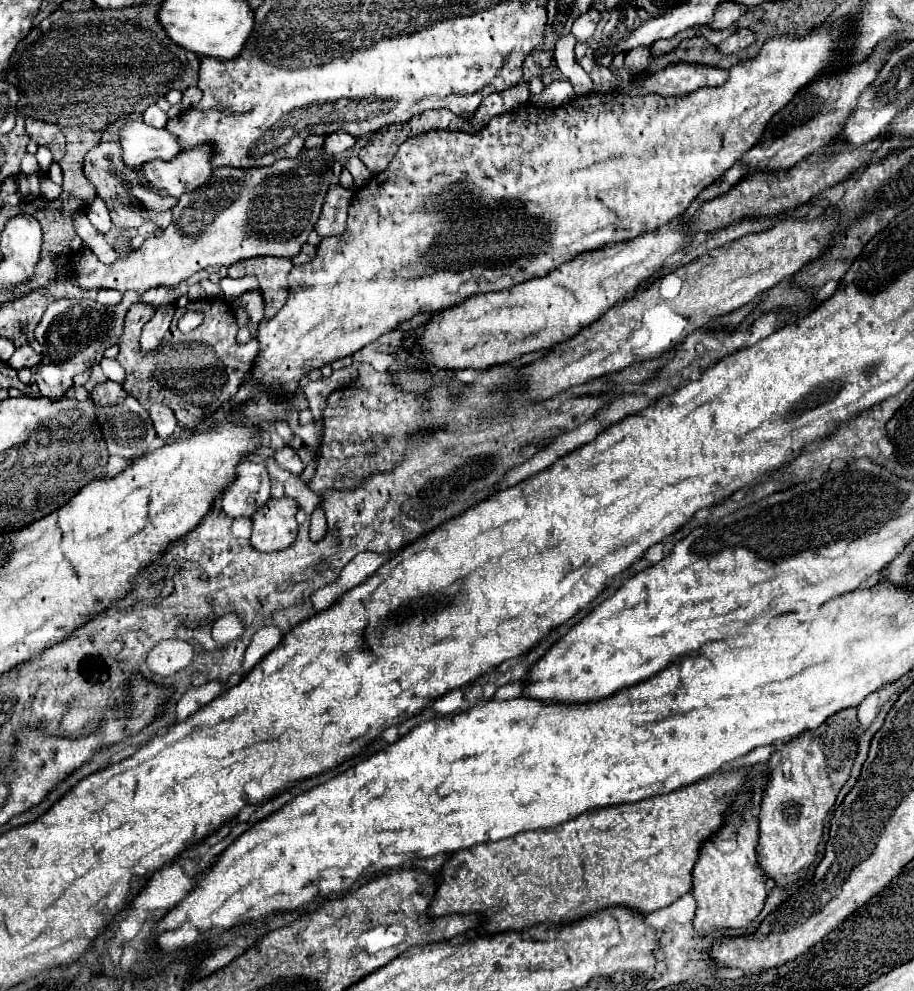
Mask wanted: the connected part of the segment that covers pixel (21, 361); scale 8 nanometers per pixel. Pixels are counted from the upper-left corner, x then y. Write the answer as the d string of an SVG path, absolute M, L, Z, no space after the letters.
M23 345L13 353L13 357L9 359L9 365L13 369L23 369L23 367L33 367L37 361L39 361L39 355L29 345Z

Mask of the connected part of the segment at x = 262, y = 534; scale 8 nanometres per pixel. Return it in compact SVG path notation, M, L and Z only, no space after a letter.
M271 497L253 517L253 533L249 539L251 545L263 553L287 549L295 541L299 529L295 513L297 503L293 499Z

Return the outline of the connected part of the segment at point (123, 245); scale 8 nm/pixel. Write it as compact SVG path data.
M117 237L117 241L115 241L113 249L115 249L115 253L117 253L117 257L119 257L119 259L127 257L127 255L133 251L133 247L131 247L131 241L129 241L127 237Z

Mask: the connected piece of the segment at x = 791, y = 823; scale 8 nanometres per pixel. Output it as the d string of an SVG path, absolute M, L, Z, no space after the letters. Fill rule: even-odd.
M857 707L837 711L815 731L805 731L787 741L767 761L767 785L759 813L759 863L779 885L789 885L805 875L815 859L823 835L823 819L835 805L835 797L851 775L857 757L857 743L863 727L857 719Z

